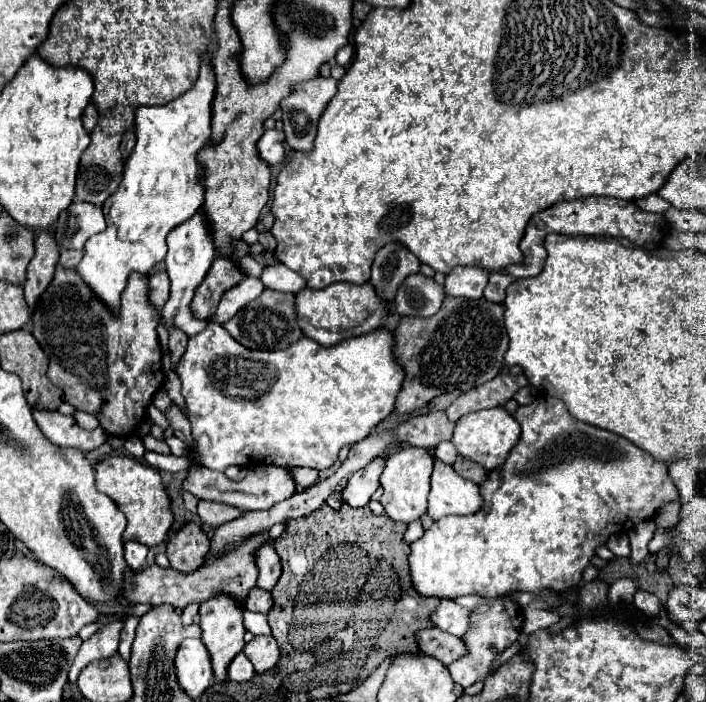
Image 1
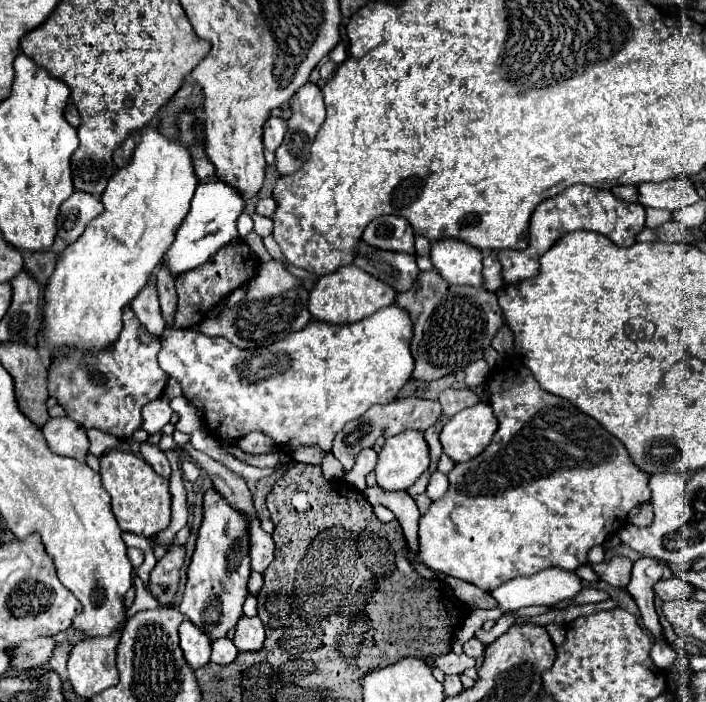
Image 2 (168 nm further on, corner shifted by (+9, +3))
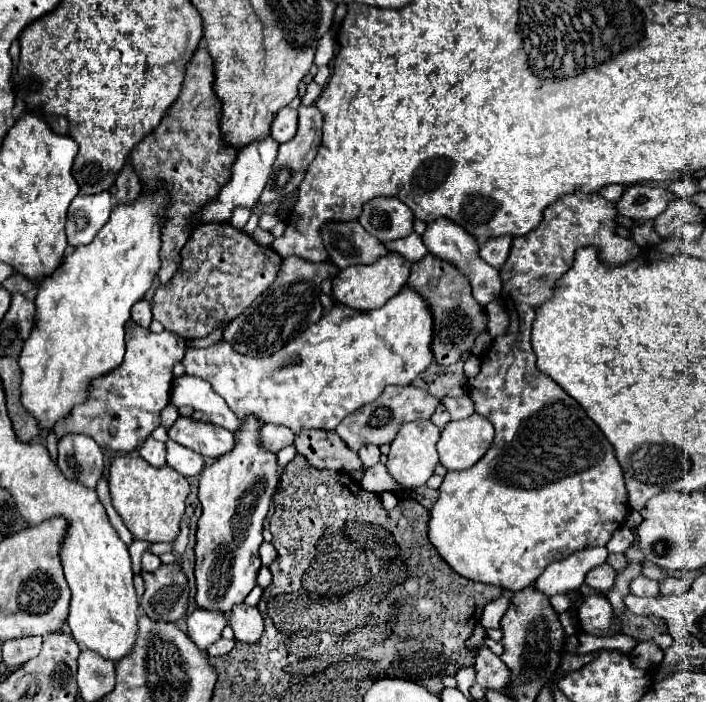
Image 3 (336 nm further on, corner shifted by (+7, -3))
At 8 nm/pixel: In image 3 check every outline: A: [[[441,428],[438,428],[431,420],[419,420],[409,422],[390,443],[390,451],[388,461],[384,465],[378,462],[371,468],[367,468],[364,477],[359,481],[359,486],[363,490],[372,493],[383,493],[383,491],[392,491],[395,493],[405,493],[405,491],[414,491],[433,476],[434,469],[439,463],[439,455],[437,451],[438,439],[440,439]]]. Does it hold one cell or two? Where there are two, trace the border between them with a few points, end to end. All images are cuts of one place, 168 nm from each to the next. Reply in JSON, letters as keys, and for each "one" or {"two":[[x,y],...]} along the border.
{"A":{"two":[[385,464],[389,475],[405,490]]}}

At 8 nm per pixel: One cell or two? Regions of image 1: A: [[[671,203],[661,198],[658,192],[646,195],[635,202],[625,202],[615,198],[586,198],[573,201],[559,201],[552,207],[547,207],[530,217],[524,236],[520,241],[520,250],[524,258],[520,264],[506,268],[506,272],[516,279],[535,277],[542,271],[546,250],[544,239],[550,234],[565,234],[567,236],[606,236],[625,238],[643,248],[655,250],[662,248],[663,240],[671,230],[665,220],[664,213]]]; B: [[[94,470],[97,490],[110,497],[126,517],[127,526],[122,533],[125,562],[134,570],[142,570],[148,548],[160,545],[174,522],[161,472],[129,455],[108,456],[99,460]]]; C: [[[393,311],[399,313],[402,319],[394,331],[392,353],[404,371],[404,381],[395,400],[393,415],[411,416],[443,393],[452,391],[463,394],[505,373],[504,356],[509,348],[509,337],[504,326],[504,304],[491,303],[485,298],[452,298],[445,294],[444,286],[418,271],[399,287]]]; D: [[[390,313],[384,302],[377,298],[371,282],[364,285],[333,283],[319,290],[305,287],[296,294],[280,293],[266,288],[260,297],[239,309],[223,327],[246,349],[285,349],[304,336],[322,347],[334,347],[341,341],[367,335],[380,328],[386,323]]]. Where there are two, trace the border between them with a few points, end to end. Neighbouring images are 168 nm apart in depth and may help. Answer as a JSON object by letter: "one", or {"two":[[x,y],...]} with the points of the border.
{"A":{"two":[[634,203],[645,210],[663,214]]},"B":{"two":[[124,541],[130,539],[137,540],[147,548]]},"C":{"two":[[446,295],[440,309],[431,317],[402,318]]},"D":{"two":[[296,294],[294,311],[297,325],[304,335]]}}

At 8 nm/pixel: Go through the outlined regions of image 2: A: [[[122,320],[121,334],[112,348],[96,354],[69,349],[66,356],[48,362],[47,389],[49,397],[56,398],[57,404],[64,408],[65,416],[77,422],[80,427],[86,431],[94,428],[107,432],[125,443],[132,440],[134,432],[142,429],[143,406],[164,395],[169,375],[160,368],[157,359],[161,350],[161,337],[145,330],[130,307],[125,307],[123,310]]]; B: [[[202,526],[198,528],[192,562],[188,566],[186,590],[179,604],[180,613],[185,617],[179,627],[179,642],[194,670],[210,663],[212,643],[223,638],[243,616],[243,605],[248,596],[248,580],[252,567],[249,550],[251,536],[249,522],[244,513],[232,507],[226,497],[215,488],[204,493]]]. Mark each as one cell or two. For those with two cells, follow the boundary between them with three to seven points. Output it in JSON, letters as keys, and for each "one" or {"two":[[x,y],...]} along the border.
{"A":"one","B":{"two":[[185,618],[187,617],[195,623],[213,640]]}}

